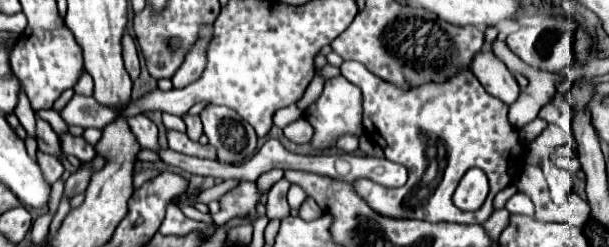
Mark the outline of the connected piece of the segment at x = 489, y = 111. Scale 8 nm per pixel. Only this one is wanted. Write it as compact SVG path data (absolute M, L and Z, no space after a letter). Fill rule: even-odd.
M343 62L341 74L363 92L363 124L373 131L377 145L383 147L387 159L407 166L409 180L401 188L385 188L369 180L357 180L353 186L367 204L391 218L417 218L429 222L457 222L481 224L493 212L493 198L499 190L511 184L523 168L523 144L519 132L509 124L505 102L487 94L469 68L457 72L445 84L425 84L421 88L397 88L387 80L377 78L357 62ZM467 168L481 168L489 180L491 192L483 208L475 212L459 210L451 196L467 172Z

